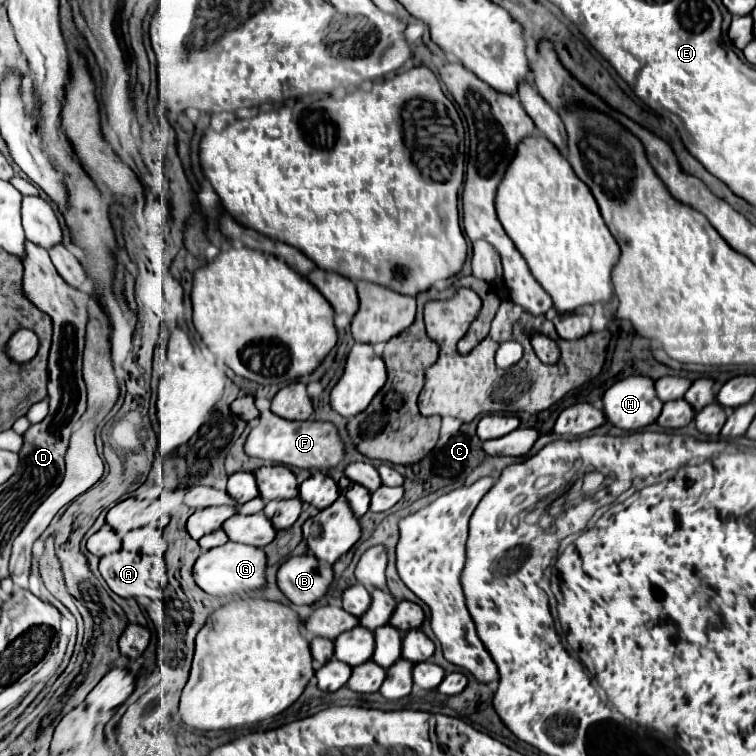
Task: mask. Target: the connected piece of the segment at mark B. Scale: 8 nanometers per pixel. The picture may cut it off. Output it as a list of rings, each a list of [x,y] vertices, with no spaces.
[[[304,554],[288,558],[278,570],[278,586],[286,598],[296,604],[314,604],[320,600],[332,582],[332,566]]]

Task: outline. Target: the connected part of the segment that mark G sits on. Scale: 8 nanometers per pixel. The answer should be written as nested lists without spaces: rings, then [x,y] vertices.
[[[226,542],[224,546],[218,546],[200,554],[200,558],[194,564],[194,580],[206,594],[218,596],[218,598],[236,598],[256,590],[264,590],[268,584],[266,554],[262,548],[254,548],[238,542]]]

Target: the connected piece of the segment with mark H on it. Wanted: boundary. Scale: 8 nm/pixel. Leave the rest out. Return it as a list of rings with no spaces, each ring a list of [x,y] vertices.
[[[628,376],[606,390],[602,412],[610,424],[622,430],[642,430],[656,422],[662,402],[654,396],[654,380],[646,376]]]

